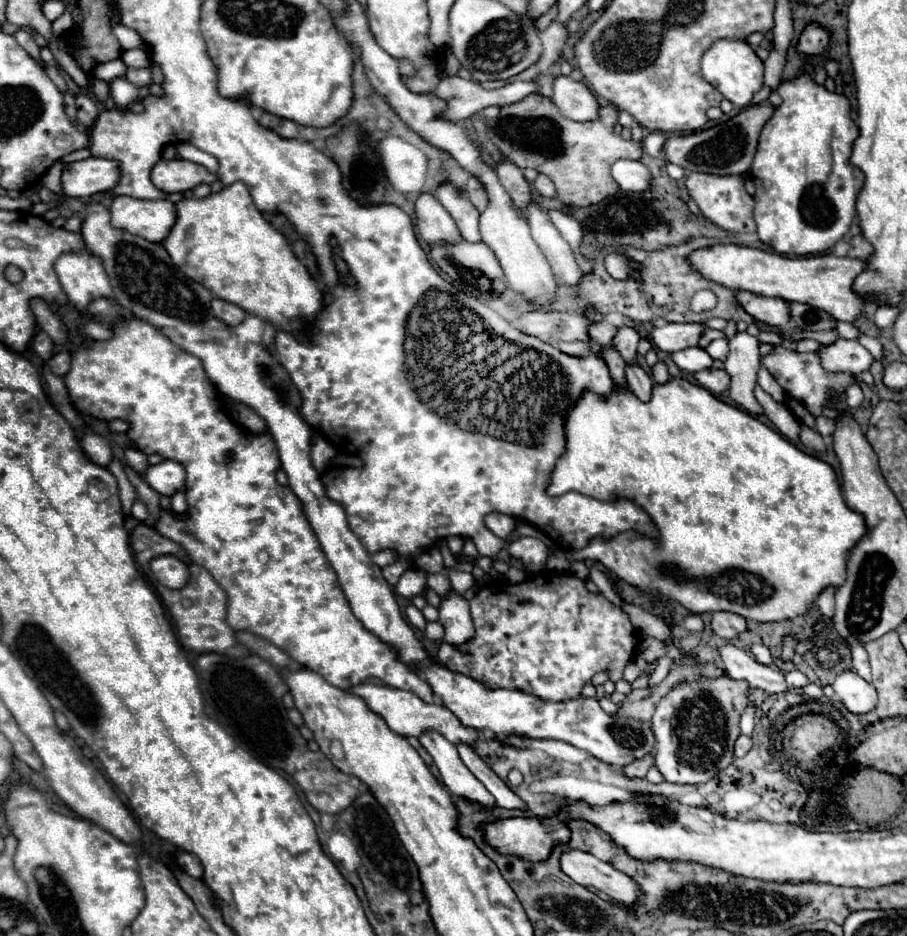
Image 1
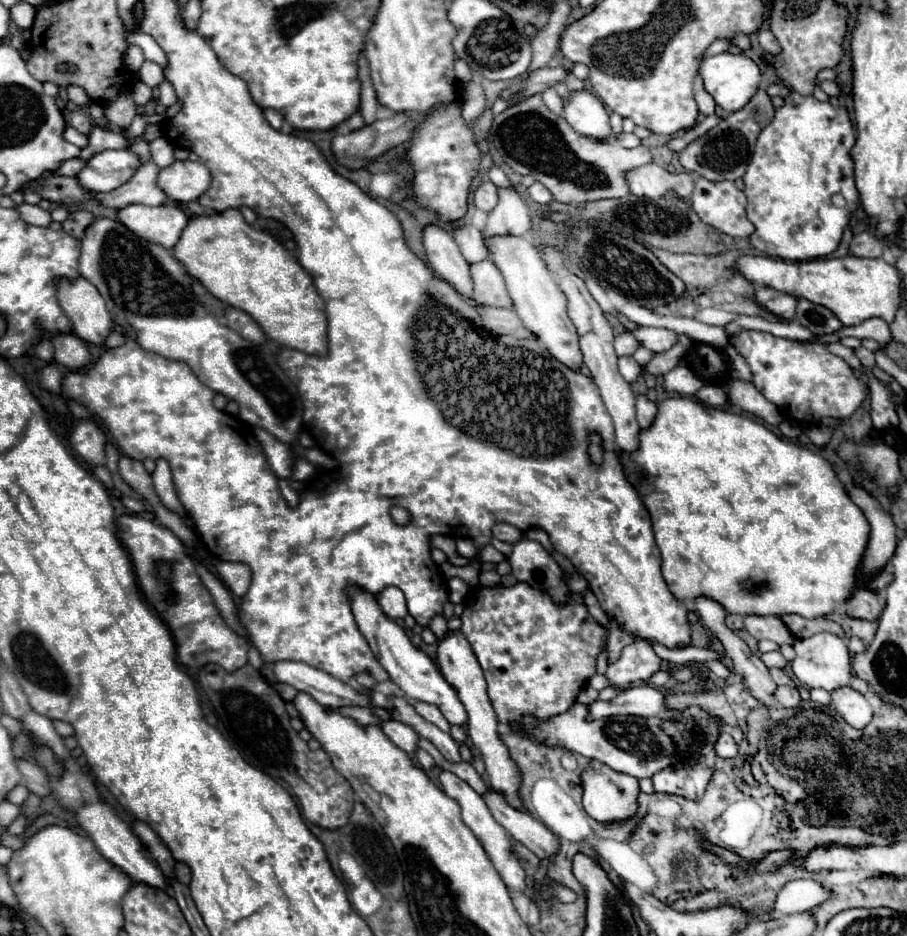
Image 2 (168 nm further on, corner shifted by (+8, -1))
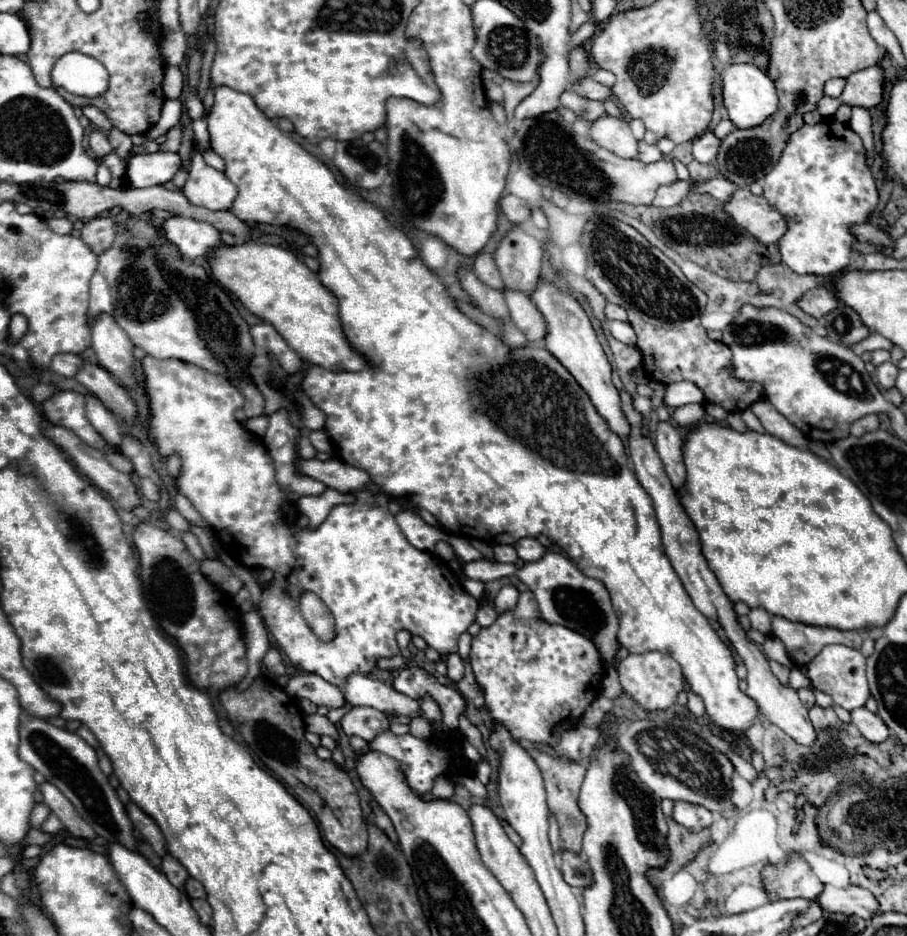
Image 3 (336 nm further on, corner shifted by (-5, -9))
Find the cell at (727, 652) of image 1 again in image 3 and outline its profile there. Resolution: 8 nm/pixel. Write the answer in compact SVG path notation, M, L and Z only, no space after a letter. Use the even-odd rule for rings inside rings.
M815 705L813 709L809 709L809 717L811 717L815 729L819 729L819 731L831 729L831 727L841 727L841 729L845 727L845 723L841 723L837 719L837 715L835 715L835 711L831 707L829 709L823 709L823 707Z

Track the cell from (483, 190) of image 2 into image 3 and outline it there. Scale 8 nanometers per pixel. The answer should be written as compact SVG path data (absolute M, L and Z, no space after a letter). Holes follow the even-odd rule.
M507 195L499 201L499 207L503 211L503 215L507 215L513 223L525 223L531 217L531 205L515 195Z

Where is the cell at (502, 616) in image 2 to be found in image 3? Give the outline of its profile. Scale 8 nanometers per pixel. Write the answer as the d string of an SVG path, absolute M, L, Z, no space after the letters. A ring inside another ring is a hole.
M529 591L521 593L513 611L499 615L489 629L481 629L473 639L471 667L477 683L485 691L487 717L503 723L519 741L547 743L551 747L559 741L563 731L571 729L579 721L587 705L599 695L599 683L603 679L601 657L597 657L597 649L593 649L593 641L561 625L545 625L537 611L537 601Z

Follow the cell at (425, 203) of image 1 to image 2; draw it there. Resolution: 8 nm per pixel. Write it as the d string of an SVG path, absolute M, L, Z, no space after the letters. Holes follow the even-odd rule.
M426 225L422 229L422 243L434 273L448 281L458 293L470 297L472 279L468 277L468 263L464 261L454 237L438 225Z

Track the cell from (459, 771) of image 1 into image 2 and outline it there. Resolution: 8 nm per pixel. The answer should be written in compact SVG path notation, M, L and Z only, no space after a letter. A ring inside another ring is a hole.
M446 769L440 771L440 783L442 783L444 793L460 803L464 823L466 823L466 825L472 829L472 833L484 843L484 849L486 849L488 857L492 859L496 871L500 873L502 881L504 881L508 887L516 889L516 891L524 891L524 877L526 877L526 873L524 873L524 869L520 867L518 857L512 853L512 843L510 843L510 839L508 839L506 829L492 817L492 813L488 811L488 807L486 807L482 795L478 795L466 781L462 781L458 775L454 775L452 771L446 771Z

